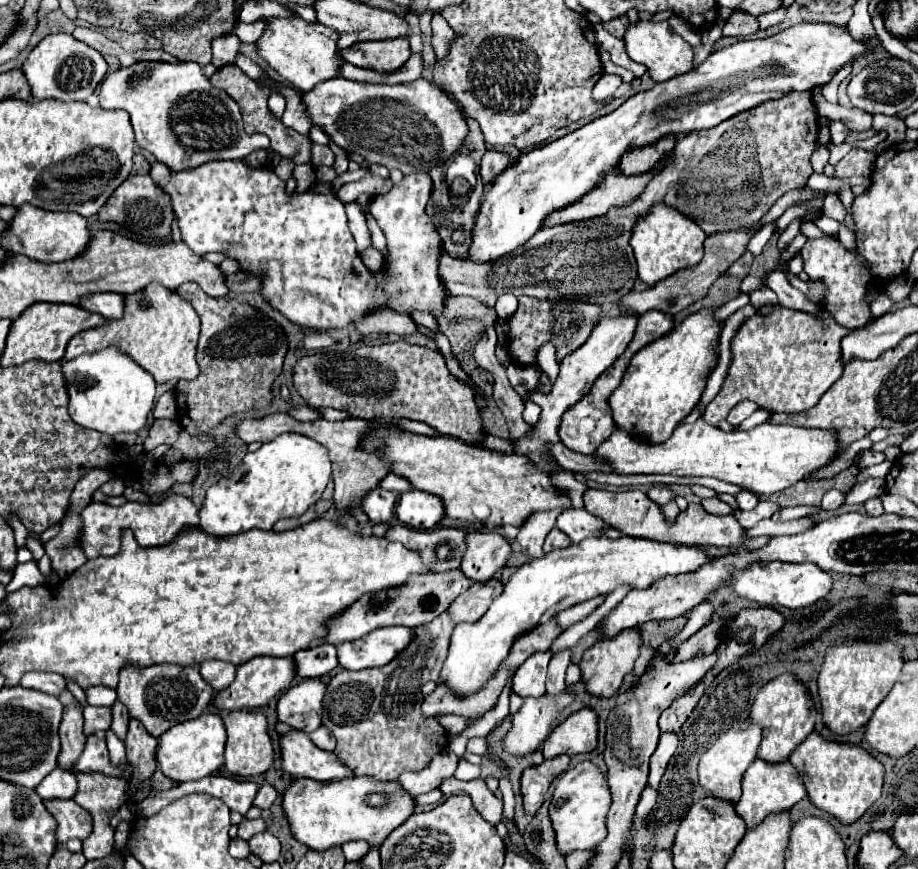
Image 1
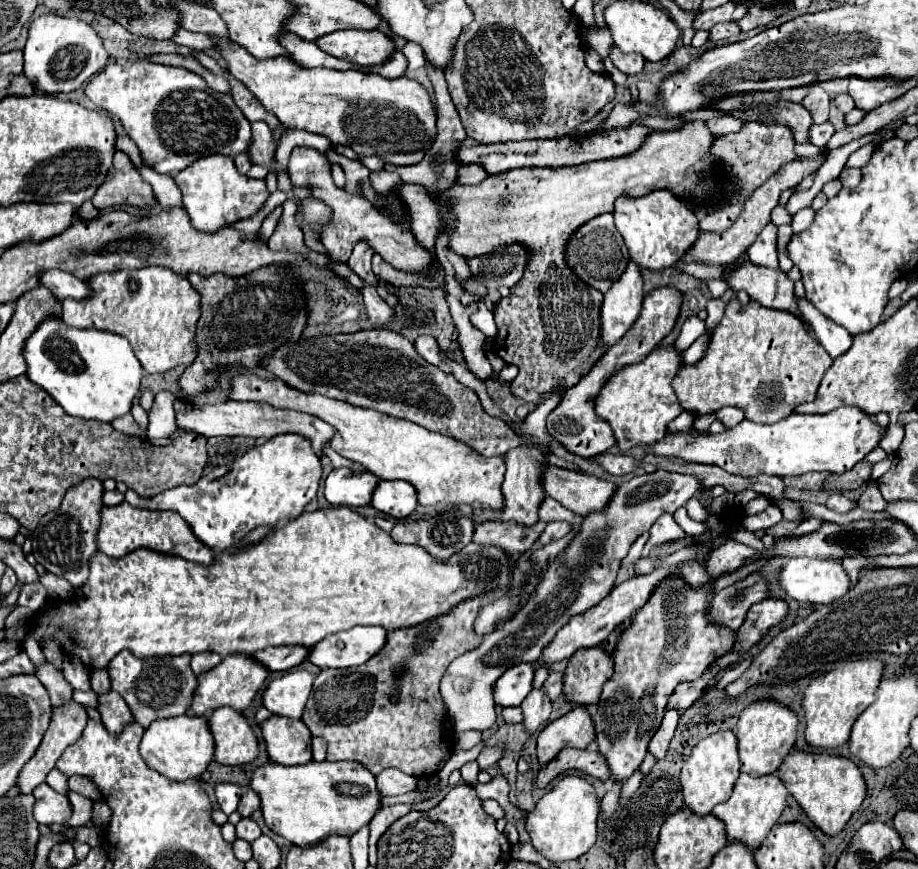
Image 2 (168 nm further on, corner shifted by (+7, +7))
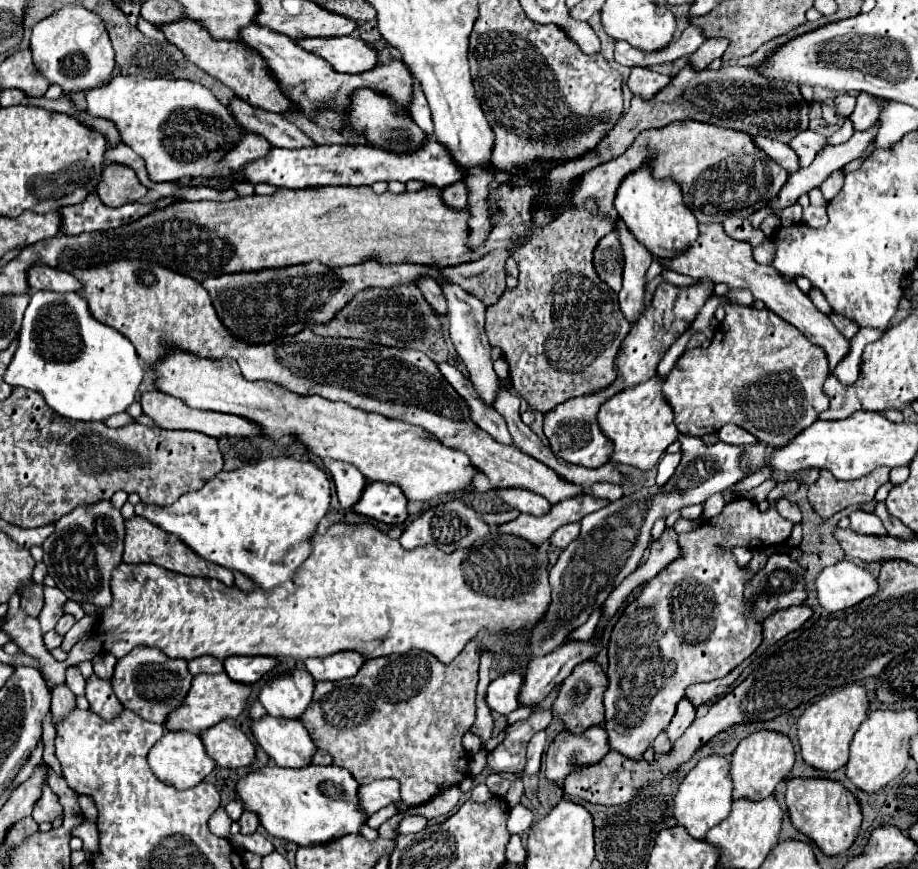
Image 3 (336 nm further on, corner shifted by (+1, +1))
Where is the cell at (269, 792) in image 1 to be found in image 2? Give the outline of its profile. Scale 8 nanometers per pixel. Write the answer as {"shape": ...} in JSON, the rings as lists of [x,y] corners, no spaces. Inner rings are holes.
{"shape":[[[247,787],[245,793],[243,793],[243,797],[241,797],[241,803],[239,803],[239,813],[243,817],[249,817],[255,809],[259,809],[259,803],[261,803],[259,795],[251,787]]]}

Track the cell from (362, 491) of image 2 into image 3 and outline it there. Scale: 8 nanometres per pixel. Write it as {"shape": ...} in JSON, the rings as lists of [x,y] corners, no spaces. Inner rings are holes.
{"shape":[[[329,461],[327,469],[333,477],[341,507],[351,509],[353,503],[357,503],[357,499],[361,497],[367,479],[361,475],[361,471],[357,471],[353,465],[343,461]]]}

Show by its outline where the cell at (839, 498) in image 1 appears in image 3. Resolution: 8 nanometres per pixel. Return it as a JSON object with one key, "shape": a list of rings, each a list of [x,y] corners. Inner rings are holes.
{"shape":[[[853,511],[849,515],[851,519],[851,529],[855,533],[861,533],[861,535],[875,535],[875,537],[887,537],[885,533],[885,527],[881,525],[881,519],[875,515],[875,513],[867,513],[867,511]]]}

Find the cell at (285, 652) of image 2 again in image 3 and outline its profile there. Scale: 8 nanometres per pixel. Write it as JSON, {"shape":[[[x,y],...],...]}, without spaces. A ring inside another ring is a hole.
{"shape":[[[227,657],[223,665],[225,665],[225,673],[233,681],[251,685],[259,681],[267,671],[271,671],[277,665],[277,659],[273,657]]]}

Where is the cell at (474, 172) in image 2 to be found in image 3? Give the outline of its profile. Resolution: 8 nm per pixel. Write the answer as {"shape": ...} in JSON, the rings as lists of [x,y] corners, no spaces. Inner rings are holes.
{"shape":[[[461,181],[449,185],[443,189],[443,199],[447,207],[455,211],[463,211],[467,207],[467,187]]]}

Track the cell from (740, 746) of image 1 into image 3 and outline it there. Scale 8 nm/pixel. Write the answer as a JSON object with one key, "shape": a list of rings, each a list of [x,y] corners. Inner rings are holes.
{"shape":[[[719,755],[705,757],[687,773],[683,783],[679,785],[679,791],[673,799],[673,815],[677,823],[685,827],[687,833],[693,835],[695,839],[705,839],[705,833],[713,825],[721,823],[731,811],[733,783],[729,779],[729,765],[731,763],[727,757],[719,757]]]}

